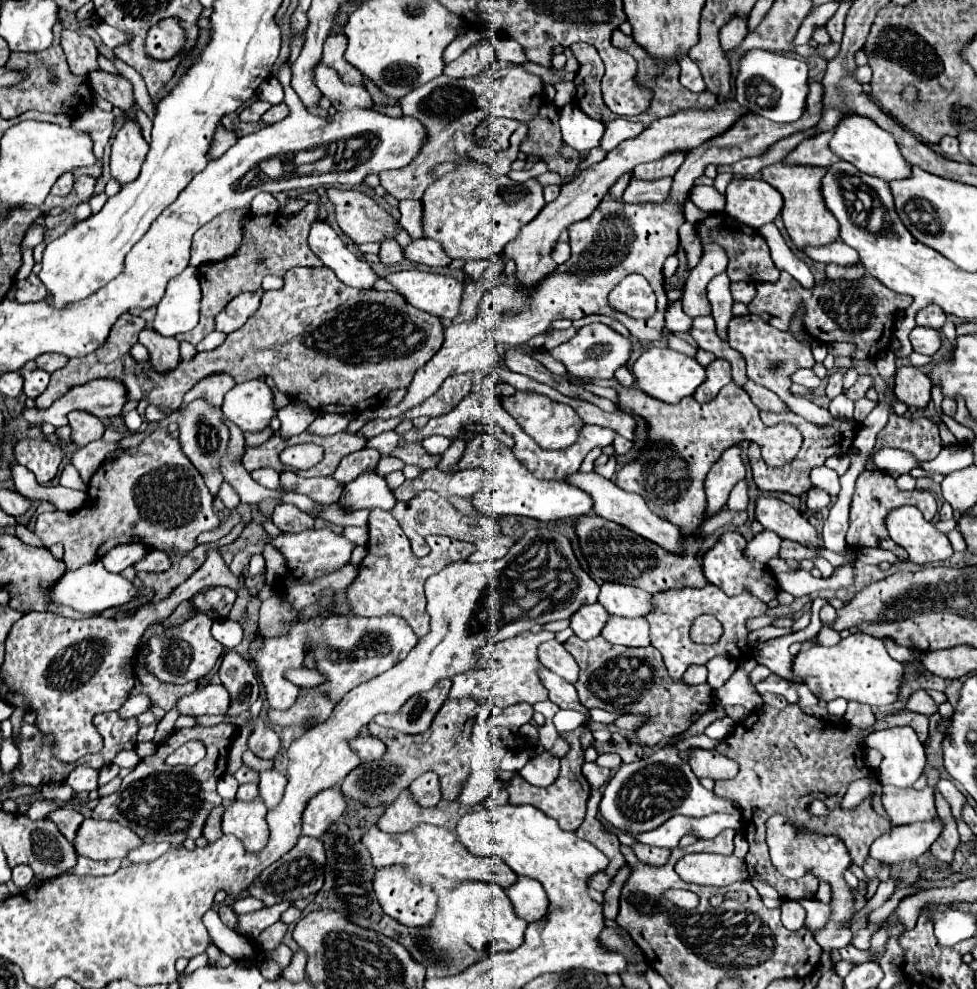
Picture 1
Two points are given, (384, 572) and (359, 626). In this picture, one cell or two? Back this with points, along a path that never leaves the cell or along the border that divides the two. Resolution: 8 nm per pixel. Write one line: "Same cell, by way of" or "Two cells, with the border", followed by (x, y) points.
Two cells, with the border (354, 614), (367, 617), (393, 614), (404, 617), (410, 628), (419, 637)

